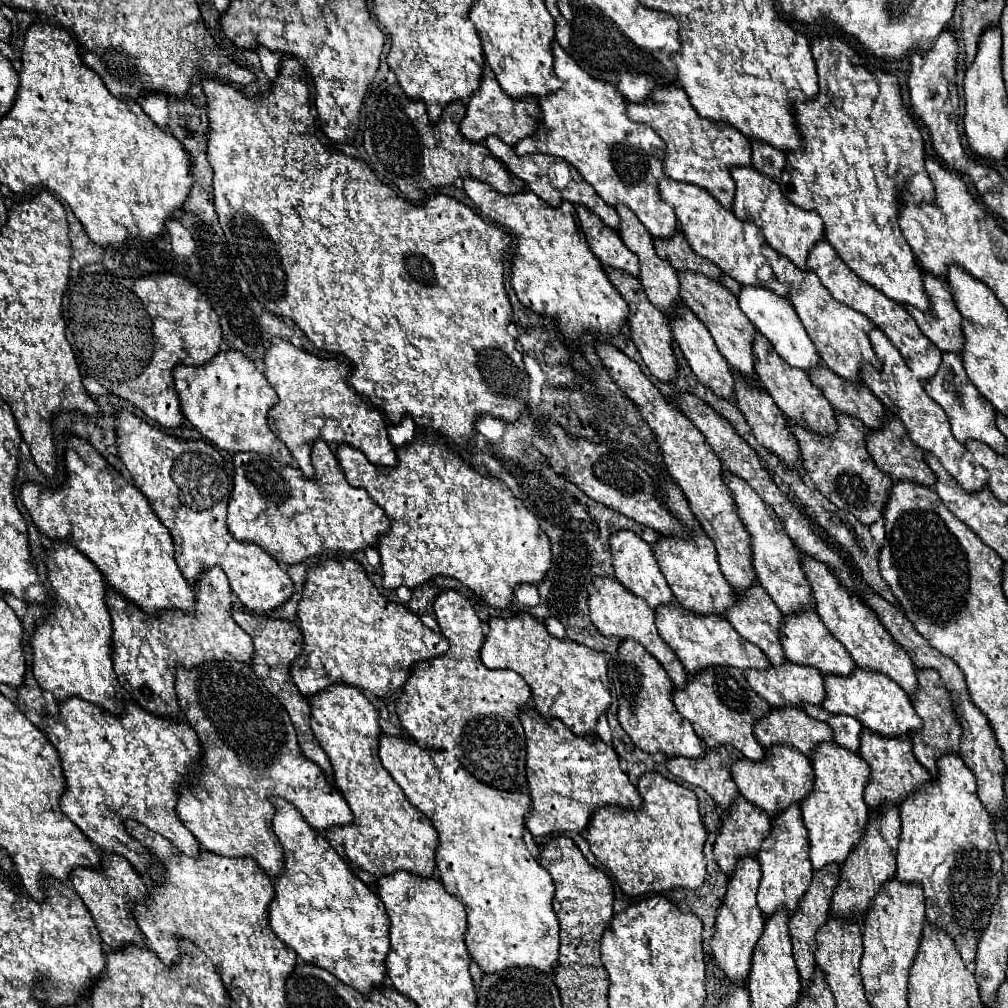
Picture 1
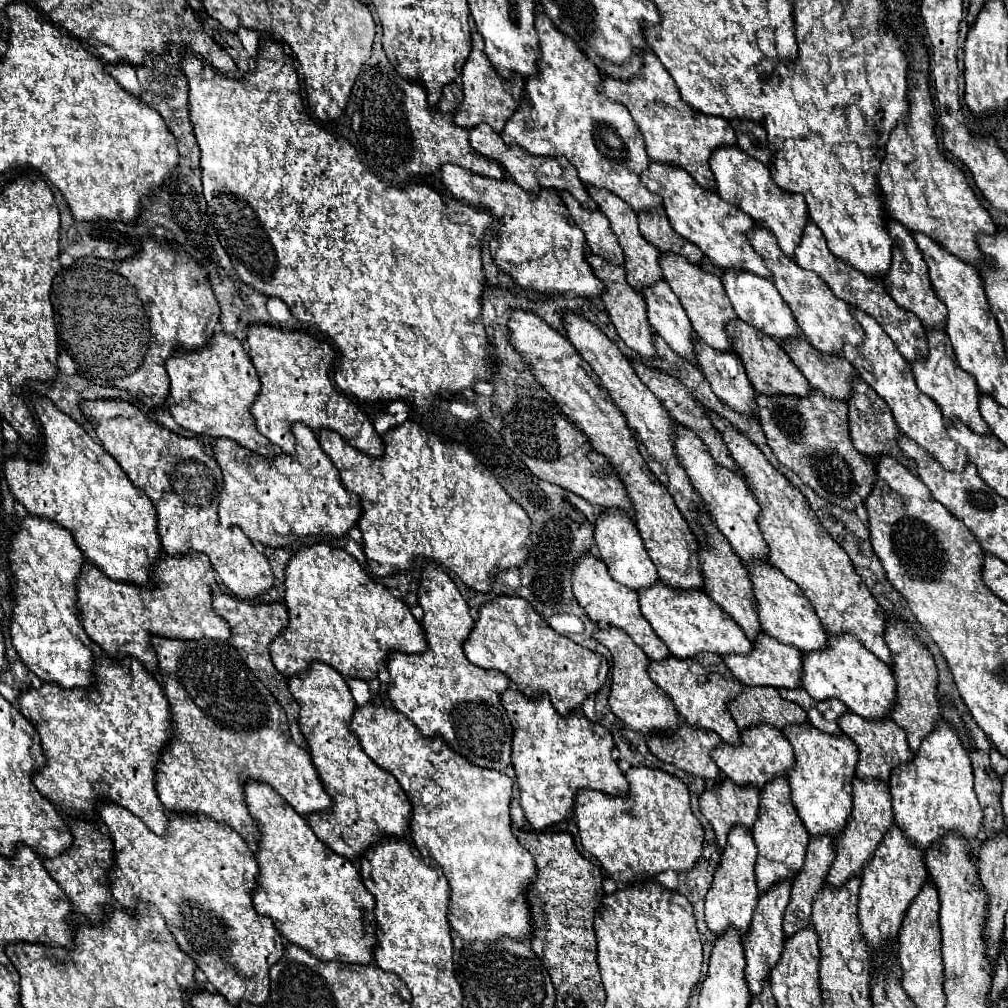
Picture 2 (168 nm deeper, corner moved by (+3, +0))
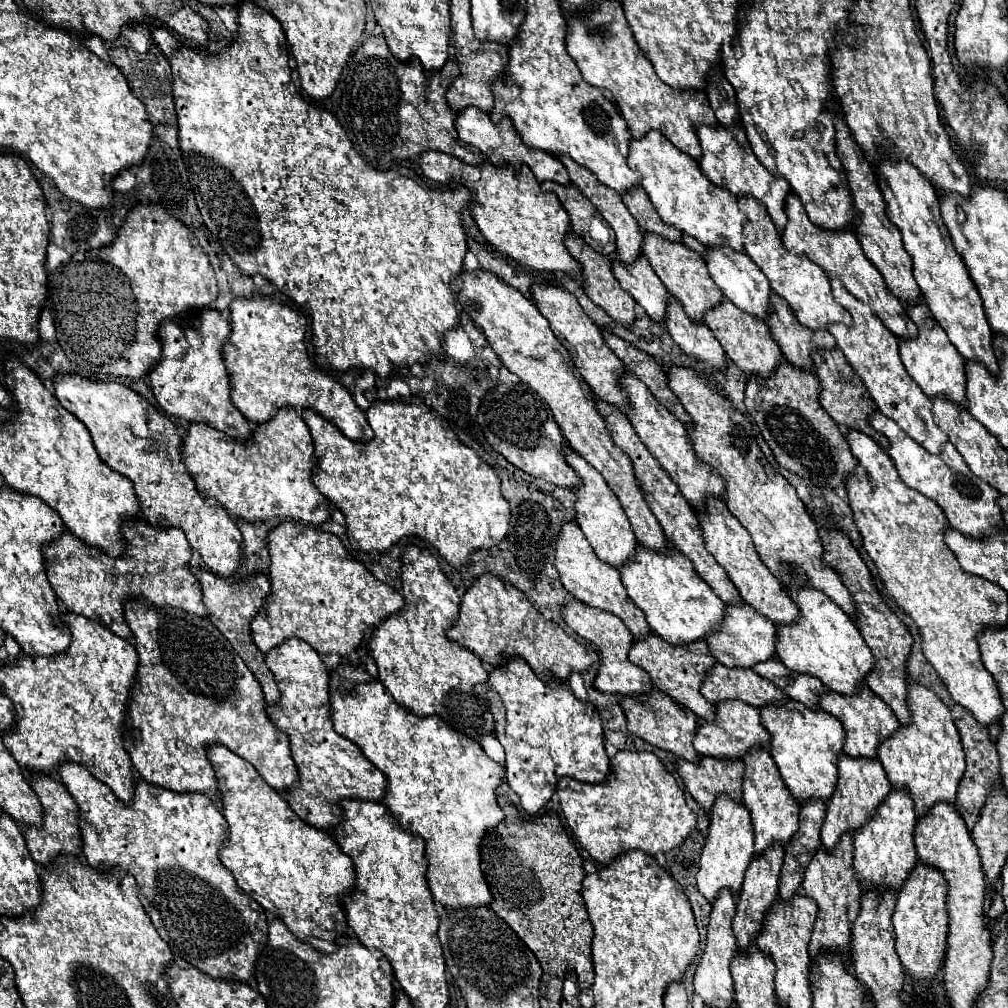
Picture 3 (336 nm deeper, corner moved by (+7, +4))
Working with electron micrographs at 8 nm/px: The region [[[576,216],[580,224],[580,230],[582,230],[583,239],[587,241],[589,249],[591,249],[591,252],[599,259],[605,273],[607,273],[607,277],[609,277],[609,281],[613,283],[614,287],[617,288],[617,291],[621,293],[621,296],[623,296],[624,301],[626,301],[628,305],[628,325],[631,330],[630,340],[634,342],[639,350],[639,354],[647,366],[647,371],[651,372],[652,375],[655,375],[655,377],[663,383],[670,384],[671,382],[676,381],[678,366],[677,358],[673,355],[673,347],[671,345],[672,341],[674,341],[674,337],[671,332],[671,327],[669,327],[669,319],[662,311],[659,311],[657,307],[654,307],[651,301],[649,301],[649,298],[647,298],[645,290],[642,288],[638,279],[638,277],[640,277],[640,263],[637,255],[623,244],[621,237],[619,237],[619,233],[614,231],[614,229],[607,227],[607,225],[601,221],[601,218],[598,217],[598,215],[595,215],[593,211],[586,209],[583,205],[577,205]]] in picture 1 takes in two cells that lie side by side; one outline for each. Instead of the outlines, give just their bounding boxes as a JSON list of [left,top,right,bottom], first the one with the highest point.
[[576,205,640,277],[604,268,678,384]]

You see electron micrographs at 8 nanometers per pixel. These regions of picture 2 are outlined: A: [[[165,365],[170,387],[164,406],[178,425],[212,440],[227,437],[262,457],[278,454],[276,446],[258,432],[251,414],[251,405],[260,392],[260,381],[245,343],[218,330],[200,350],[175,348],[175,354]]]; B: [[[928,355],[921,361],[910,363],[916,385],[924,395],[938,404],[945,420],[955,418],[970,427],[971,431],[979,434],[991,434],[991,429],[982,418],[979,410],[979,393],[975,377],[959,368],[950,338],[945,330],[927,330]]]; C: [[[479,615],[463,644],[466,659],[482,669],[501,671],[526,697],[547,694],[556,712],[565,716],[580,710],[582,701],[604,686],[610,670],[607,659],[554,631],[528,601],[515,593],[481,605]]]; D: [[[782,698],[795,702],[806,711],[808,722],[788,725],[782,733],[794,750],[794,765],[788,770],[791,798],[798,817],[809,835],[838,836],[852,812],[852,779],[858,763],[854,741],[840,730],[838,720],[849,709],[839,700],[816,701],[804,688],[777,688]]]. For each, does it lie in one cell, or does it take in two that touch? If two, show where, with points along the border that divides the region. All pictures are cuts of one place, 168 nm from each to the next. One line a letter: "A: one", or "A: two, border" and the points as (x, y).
A: one
B: one
C: one
D: two, border (808, 722), (826, 733), (841, 733)

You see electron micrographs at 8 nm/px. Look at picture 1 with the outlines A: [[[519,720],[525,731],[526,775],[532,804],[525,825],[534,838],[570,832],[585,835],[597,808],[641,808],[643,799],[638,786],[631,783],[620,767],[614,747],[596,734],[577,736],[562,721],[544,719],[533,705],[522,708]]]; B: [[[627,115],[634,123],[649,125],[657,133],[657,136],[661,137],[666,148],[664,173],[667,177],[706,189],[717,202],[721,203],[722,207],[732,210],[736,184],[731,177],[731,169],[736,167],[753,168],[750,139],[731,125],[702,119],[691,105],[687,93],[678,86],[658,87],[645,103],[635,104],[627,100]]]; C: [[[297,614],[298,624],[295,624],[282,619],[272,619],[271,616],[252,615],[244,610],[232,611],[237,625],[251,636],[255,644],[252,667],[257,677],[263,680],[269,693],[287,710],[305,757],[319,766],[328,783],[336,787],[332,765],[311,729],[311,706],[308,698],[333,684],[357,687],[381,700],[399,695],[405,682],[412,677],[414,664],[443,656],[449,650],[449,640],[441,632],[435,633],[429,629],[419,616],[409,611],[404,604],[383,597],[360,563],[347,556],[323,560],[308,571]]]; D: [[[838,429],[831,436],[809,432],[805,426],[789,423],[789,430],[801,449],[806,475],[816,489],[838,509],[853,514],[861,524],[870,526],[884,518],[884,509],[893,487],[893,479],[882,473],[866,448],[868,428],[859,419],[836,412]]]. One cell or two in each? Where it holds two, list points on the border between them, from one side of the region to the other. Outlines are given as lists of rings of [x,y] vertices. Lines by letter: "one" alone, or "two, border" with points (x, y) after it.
A: one
B: one
C: two, border (298, 624), (303, 645), (300, 655), (290, 665), (289, 671), (292, 681), (307, 698)
D: one

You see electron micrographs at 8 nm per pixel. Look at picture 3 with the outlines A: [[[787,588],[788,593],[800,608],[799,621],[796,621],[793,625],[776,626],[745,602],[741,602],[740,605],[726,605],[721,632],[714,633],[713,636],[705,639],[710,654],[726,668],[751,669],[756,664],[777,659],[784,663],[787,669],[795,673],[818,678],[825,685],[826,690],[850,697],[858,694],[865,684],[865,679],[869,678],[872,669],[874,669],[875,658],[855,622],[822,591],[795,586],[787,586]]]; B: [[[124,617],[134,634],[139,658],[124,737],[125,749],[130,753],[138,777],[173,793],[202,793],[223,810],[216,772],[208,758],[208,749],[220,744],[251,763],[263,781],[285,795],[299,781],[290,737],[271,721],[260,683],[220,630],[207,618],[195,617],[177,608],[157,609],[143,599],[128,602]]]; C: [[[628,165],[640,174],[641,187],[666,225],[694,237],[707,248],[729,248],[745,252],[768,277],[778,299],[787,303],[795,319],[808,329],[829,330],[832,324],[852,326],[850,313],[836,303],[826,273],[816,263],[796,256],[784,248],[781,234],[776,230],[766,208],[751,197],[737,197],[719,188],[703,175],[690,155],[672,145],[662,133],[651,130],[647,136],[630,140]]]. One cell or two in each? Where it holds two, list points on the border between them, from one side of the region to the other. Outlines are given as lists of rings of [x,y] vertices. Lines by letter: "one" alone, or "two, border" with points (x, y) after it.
A: two, border (777, 626), (776, 642), (776, 658)
B: one
C: two, border (737, 197), (738, 208), (745, 216), (742, 228), (744, 251)

